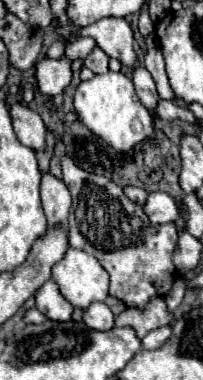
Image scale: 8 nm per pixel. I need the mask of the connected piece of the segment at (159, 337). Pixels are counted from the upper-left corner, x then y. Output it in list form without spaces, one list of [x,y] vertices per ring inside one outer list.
[[[168,326],[168,328],[152,330],[152,332],[148,332],[148,336],[142,338],[142,346],[148,348],[148,350],[156,350],[156,348],[160,348],[170,336],[172,336],[172,328],[170,328],[170,326]]]

